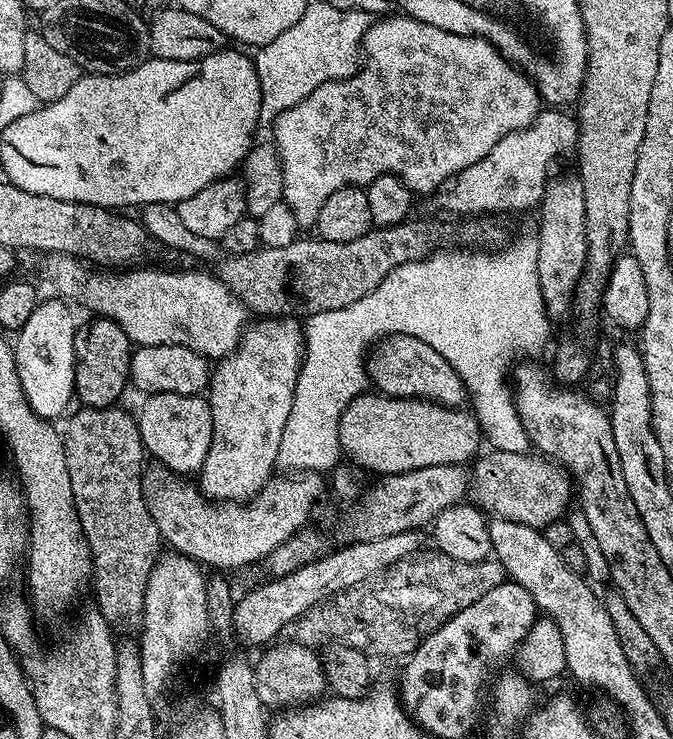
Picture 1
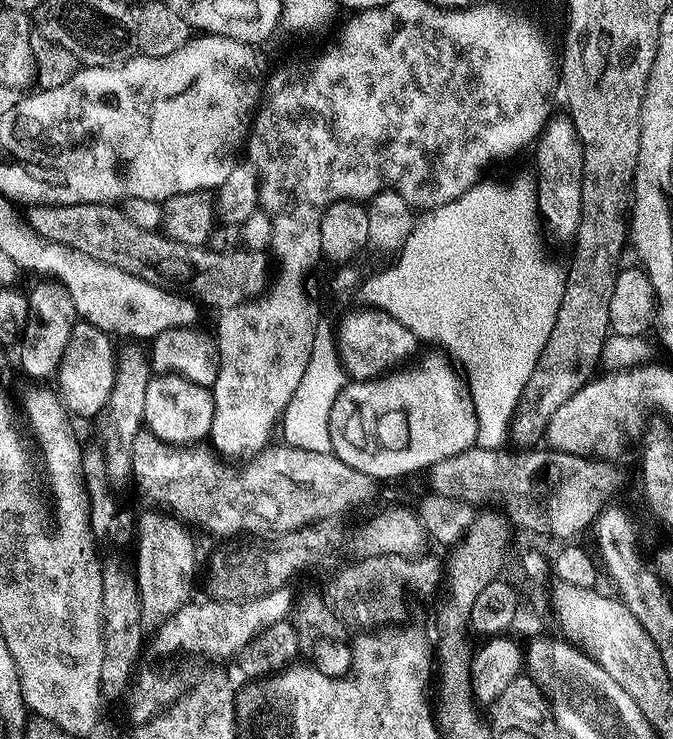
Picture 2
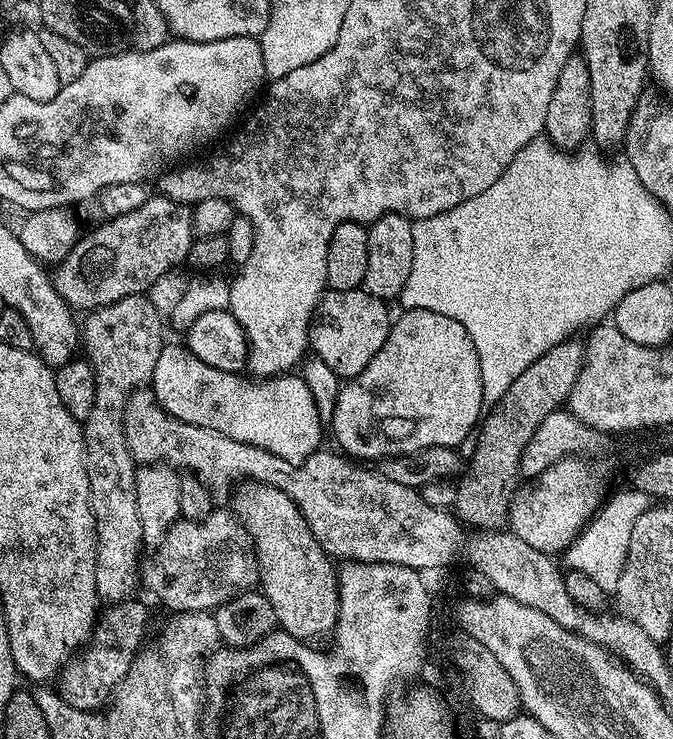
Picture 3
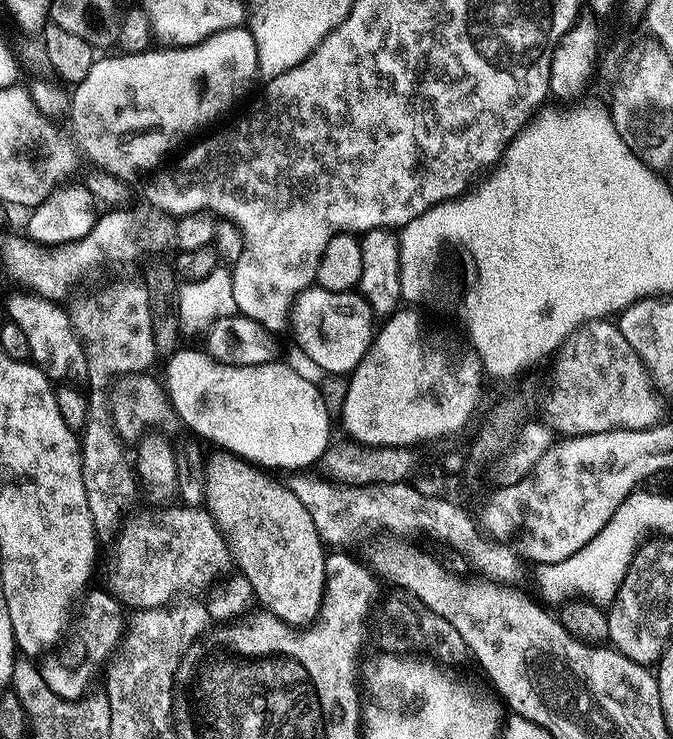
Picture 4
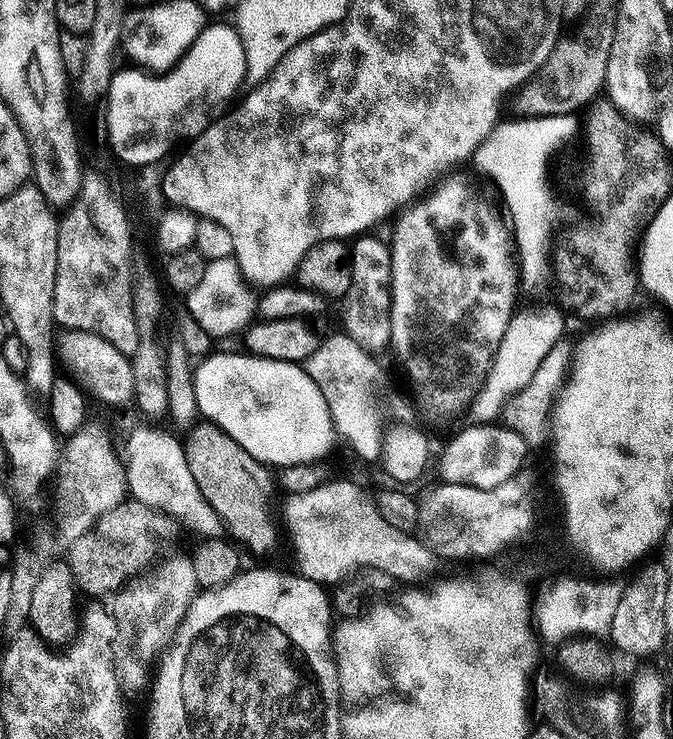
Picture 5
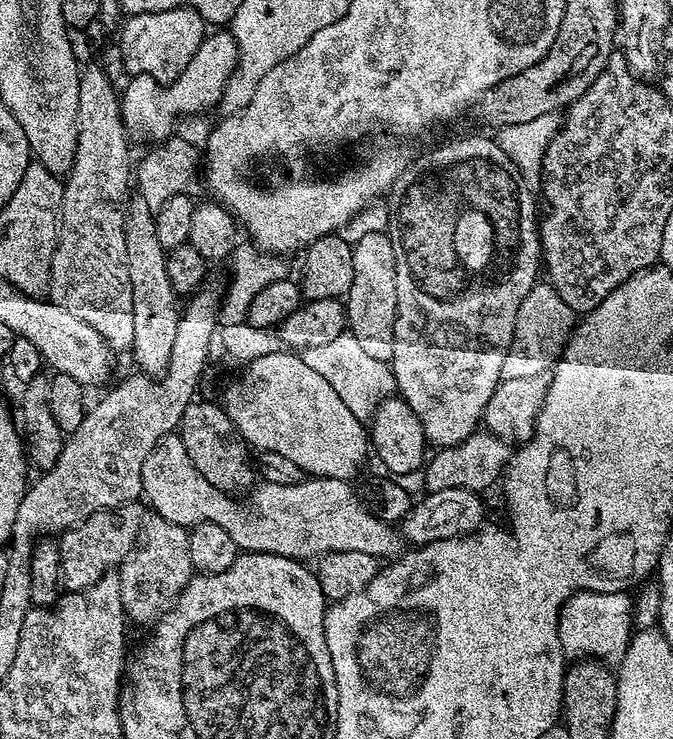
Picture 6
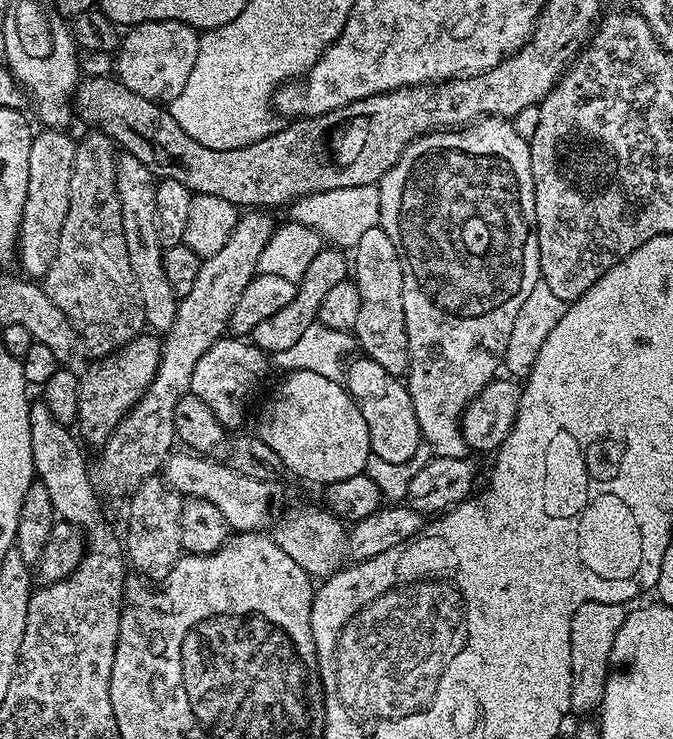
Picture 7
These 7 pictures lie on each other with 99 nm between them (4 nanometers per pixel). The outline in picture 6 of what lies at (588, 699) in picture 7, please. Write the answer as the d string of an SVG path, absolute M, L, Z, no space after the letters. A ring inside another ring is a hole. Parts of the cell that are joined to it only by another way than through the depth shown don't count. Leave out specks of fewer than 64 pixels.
M573 592L564 601L564 607L560 609L560 621L558 622L558 634L560 635L560 651L569 661L599 661L605 665L615 665L628 649L628 642L634 635L634 621L632 609L634 600L628 592Z

